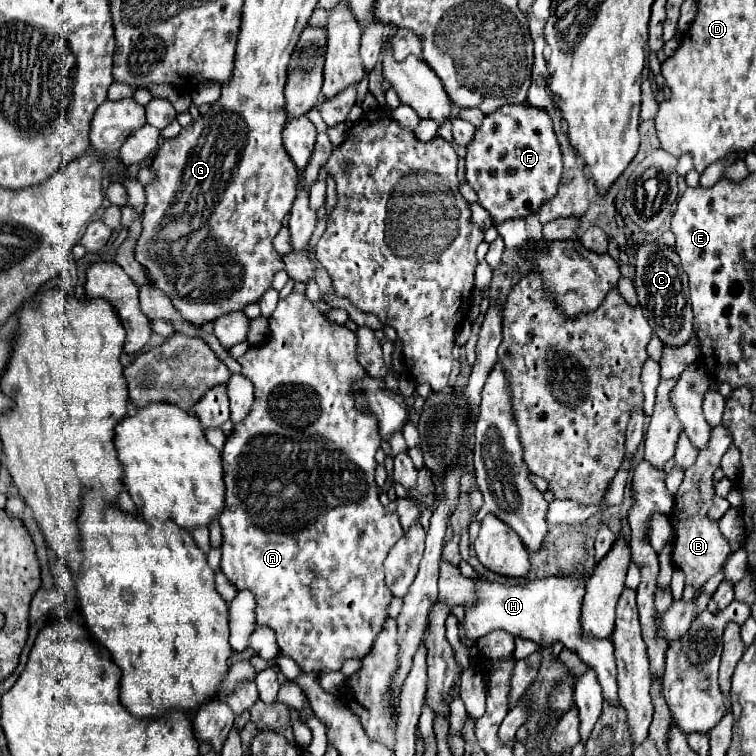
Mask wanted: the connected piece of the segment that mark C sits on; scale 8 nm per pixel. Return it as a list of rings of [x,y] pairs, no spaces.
[[[661,243],[637,245],[637,275],[635,275],[637,299],[643,305],[647,323],[653,327],[655,335],[673,349],[687,345],[693,337],[693,313],[689,303],[687,273],[681,269],[679,255]]]

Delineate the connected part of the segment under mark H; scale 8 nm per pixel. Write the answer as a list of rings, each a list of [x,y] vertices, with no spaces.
[[[485,577],[473,579],[475,583],[475,605],[465,605],[463,619],[457,621],[459,637],[469,637],[477,641],[479,637],[487,635],[493,629],[505,629],[511,635],[521,635],[535,643],[555,643],[561,641],[565,647],[577,651],[583,663],[591,665],[597,671],[599,683],[603,687],[603,699],[609,705],[619,707],[619,685],[617,685],[617,667],[615,667],[615,649],[611,641],[599,641],[593,637],[581,635],[579,625],[579,611],[585,581],[577,581],[573,577],[547,577],[539,581],[531,581],[527,585],[501,585],[493,583]]]

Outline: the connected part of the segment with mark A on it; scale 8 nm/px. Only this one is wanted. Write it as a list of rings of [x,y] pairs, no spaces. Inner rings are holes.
[[[291,293],[281,299],[275,313],[269,317],[269,341],[265,345],[249,347],[245,357],[239,359],[241,375],[255,385],[255,403],[249,415],[243,421],[235,423],[233,433],[227,437],[227,443],[221,453],[225,469],[225,509],[219,515],[219,523],[223,529],[221,571],[235,585],[235,589],[247,589],[255,595],[257,623],[267,625],[277,633],[279,653],[293,659],[303,671],[337,671],[341,669],[345,659],[361,659],[363,655],[367,655],[375,637],[383,629],[383,623],[387,619],[387,607],[393,601],[391,593],[387,593],[387,583],[383,581],[383,561],[389,549],[405,533],[399,523],[399,517],[391,517],[391,513],[385,513],[385,507],[379,501],[379,487],[375,483],[373,471],[377,465],[375,453],[379,449],[381,437],[377,429],[377,417],[371,411],[359,409],[355,405],[353,385],[357,385],[357,381],[361,381],[367,373],[357,361],[355,345],[355,333],[345,325],[329,321],[313,307],[305,293]]]

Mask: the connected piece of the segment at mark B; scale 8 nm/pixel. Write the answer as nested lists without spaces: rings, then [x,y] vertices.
[[[719,425],[719,429],[711,431],[711,441],[699,451],[695,463],[685,471],[685,477],[681,481],[681,487],[675,495],[675,511],[671,513],[671,527],[675,531],[673,539],[673,565],[679,567],[685,573],[685,585],[691,585],[699,589],[707,579],[717,575],[731,555],[731,547],[727,545],[727,539],[719,531],[719,525],[707,515],[709,507],[715,497],[713,487],[713,473],[719,467],[721,457],[731,445],[731,435],[727,435],[727,429]]]

